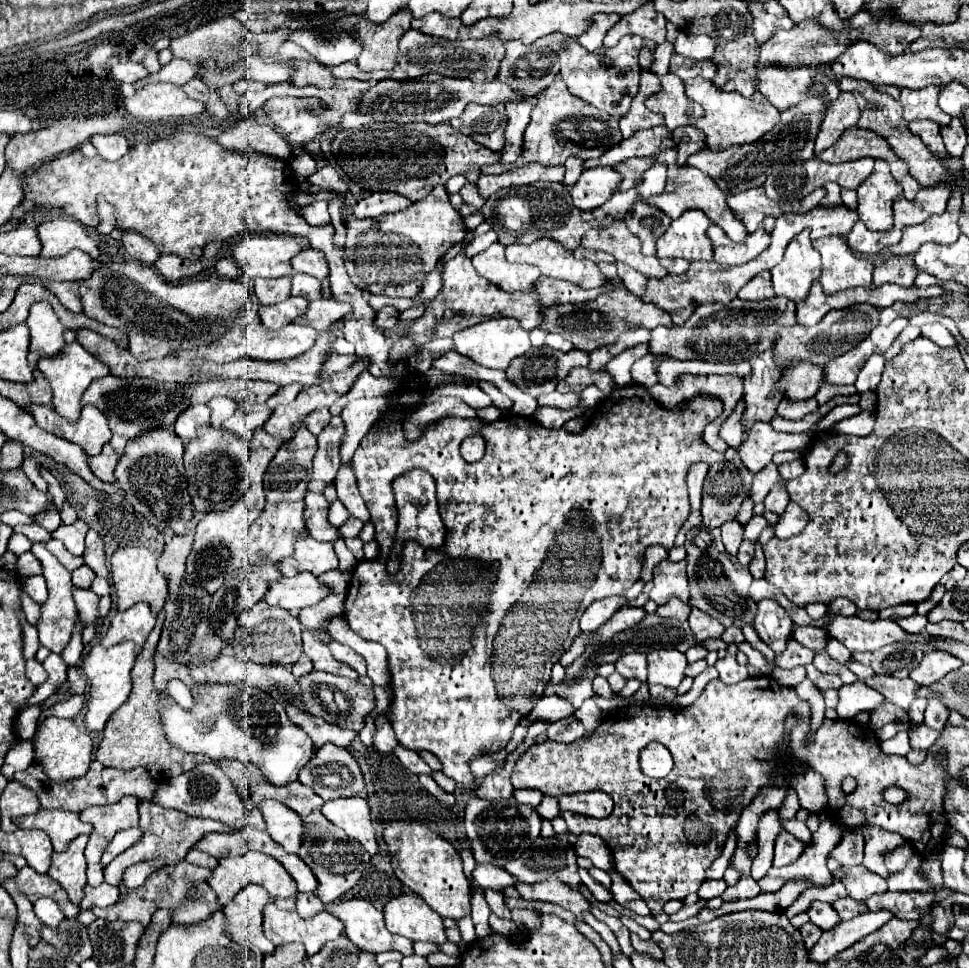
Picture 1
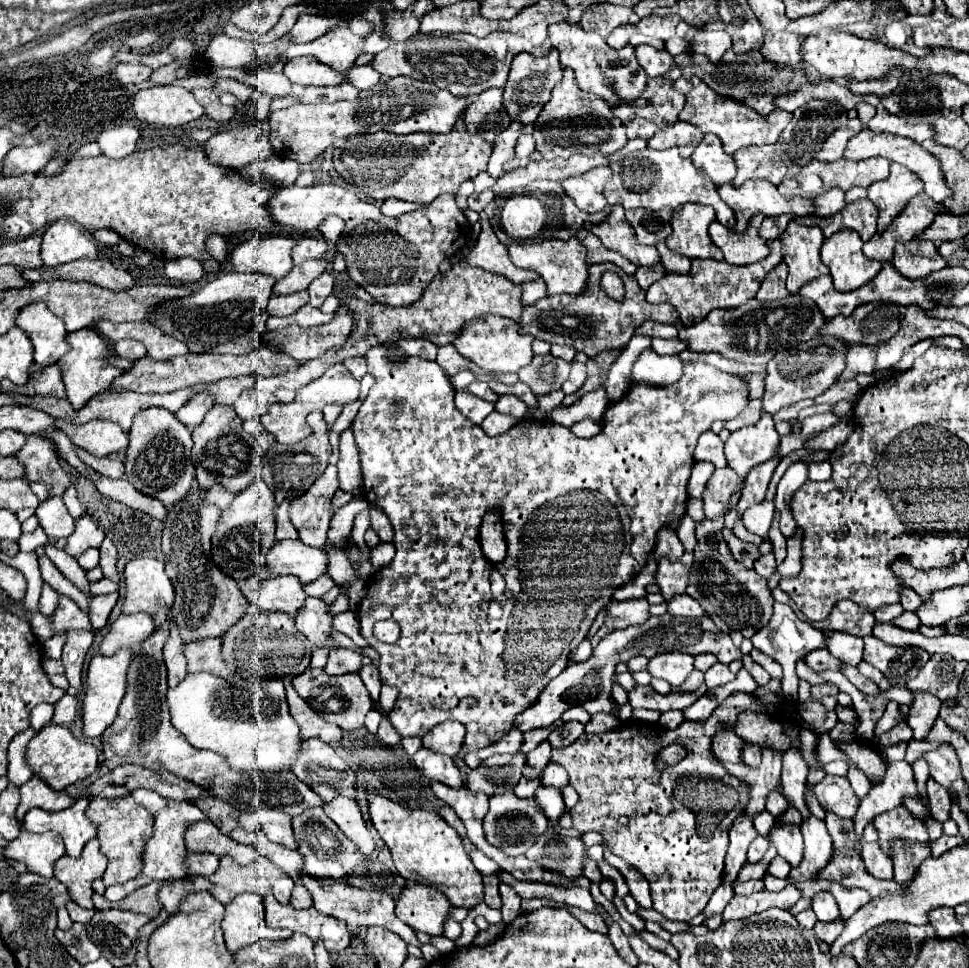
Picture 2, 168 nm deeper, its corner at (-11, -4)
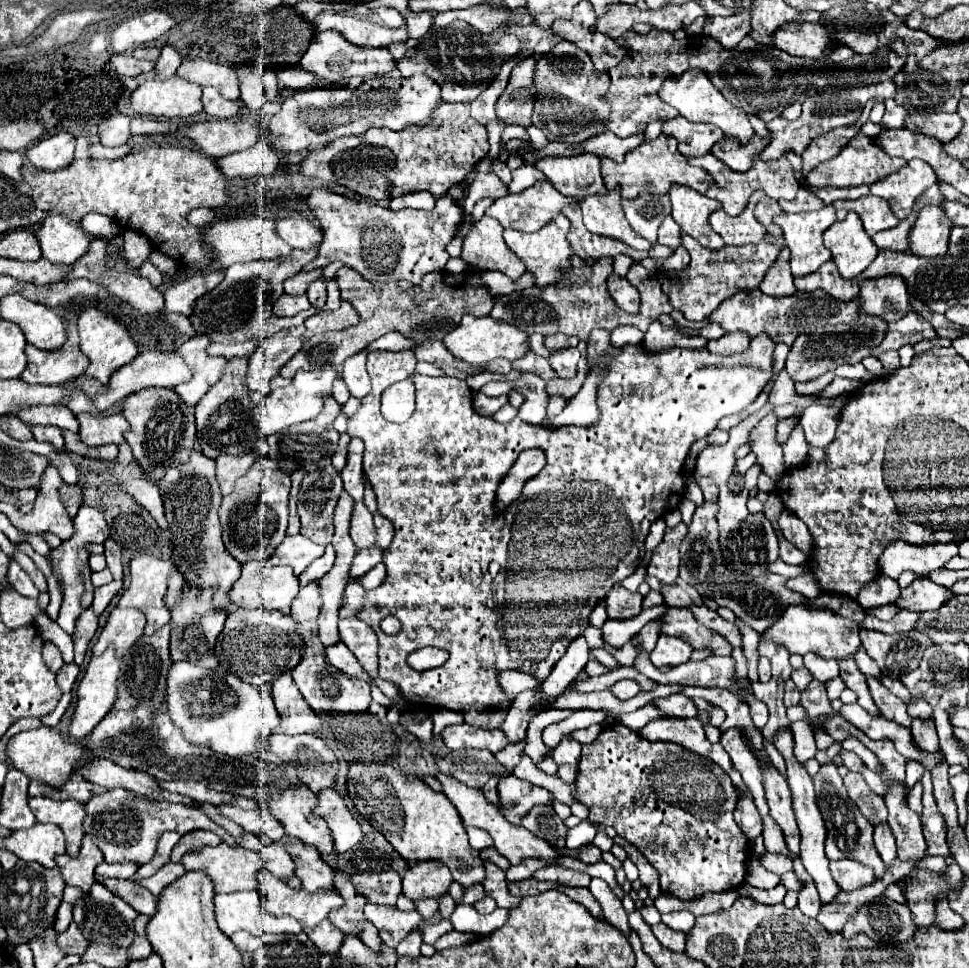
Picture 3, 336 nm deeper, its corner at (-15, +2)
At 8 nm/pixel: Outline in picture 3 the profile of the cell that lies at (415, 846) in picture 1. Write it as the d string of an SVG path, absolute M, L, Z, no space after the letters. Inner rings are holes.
M351 764L347 782L357 812L391 842L405 862L439 860L463 888L471 888L485 880L483 860L479 852L469 846L465 826L445 794L433 792L417 776L401 774L383 764Z

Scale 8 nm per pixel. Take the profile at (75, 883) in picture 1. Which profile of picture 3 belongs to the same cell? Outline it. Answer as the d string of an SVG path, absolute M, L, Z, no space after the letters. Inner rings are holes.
M85 836L81 852L79 852L77 858L71 858L69 854L63 854L63 856L55 858L55 862L61 870L61 876L63 876L65 884L77 886L87 894L87 890L91 890L91 886L95 882L93 870L95 870L97 864L103 862L103 852L95 846L93 838Z

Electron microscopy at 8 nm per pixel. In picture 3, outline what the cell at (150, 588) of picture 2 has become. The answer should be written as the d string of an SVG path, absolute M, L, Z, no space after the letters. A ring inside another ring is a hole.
M139 554L129 562L129 572L131 572L131 584L129 588L123 592L119 606L127 606L127 608L137 608L147 616L147 626L145 626L145 634L151 636L157 630L161 630L165 624L171 622L171 614L163 604L163 596L169 588L169 576L173 572L173 564L169 560L161 560L149 554Z

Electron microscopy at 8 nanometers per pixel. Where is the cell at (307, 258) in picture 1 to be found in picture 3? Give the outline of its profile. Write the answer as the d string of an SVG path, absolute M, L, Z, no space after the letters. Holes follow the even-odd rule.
M281 218L277 220L277 232L291 248L299 250L311 250L323 240L323 230L305 218Z

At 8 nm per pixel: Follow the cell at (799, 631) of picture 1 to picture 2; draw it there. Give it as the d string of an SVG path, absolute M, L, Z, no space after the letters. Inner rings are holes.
M831 632L827 638L827 648L843 664L859 666L859 662L863 660L863 638L859 636L851 636L845 632Z

